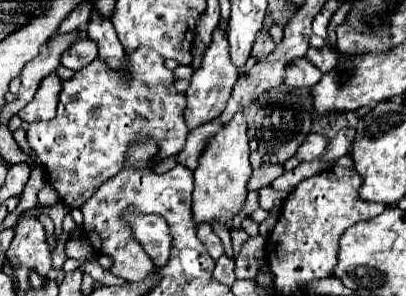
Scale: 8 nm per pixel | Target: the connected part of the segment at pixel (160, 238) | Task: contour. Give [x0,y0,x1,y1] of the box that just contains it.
[130,215,170,269]

